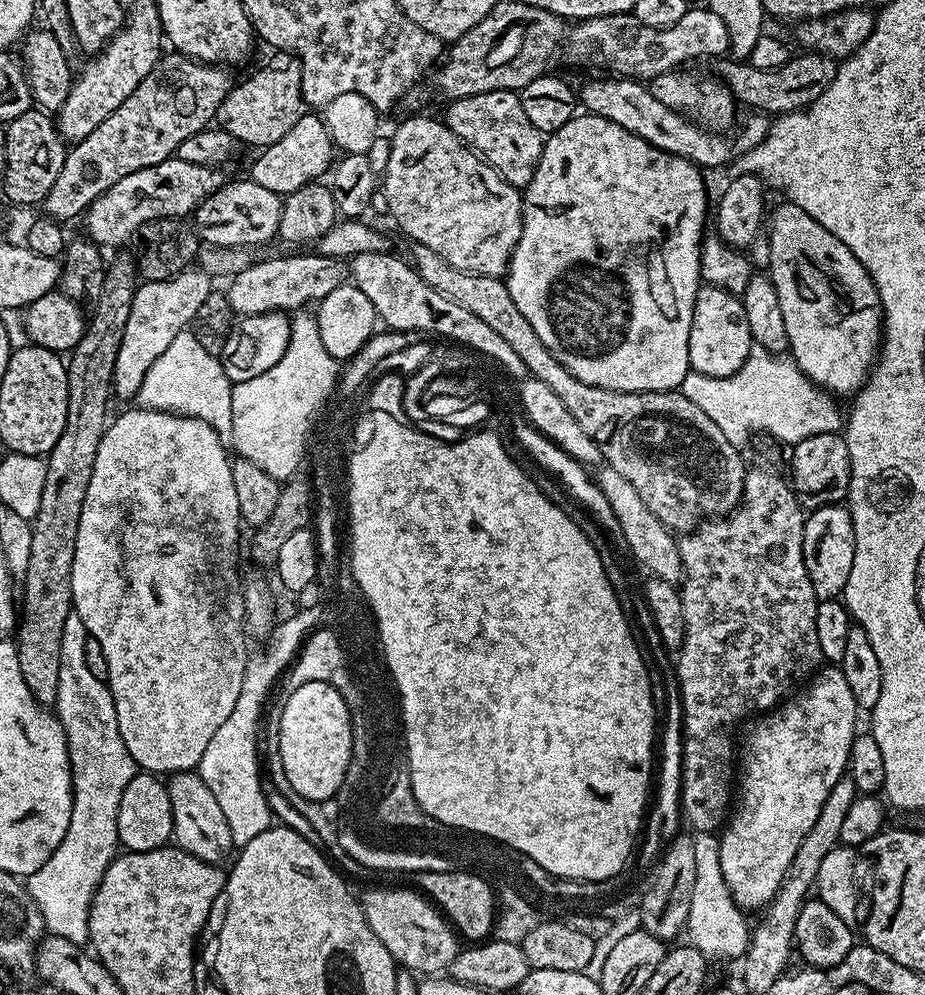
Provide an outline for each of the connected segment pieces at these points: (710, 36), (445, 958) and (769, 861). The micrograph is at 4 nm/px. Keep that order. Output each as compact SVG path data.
M706 6L689 7L681 20L665 28L644 26L636 16L623 12L573 23L566 36L566 56L567 52L576 64L593 64L596 68L609 68L609 73L620 78L650 82L658 74L687 65L687 60L723 57L728 52L728 35L722 18Z
M372 888L360 900L360 908L364 911L366 922L370 930L390 950L392 959L396 961L401 969L407 970L413 974L440 974L440 972L451 965L458 951L457 933L454 931L451 923L419 891L411 890L407 892L404 888Z
M824 666L811 682L747 725L744 741L738 744L738 799L718 836L722 878L726 878L726 886L739 908L763 909L774 898L778 886L782 886L782 878L786 870L790 870L790 862L794 862L802 838L810 834L810 826L814 826L818 814L822 814L826 794L834 790L834 782L838 782L849 767L851 744L858 735L856 715L854 694L850 694L850 685L839 667Z

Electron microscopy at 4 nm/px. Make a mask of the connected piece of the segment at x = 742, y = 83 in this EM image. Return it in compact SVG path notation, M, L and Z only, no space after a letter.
M807 50L792 55L786 66L778 66L774 70L758 70L758 66L731 58L717 59L715 64L715 75L732 91L737 105L744 107L745 104L752 108L748 110L760 114L783 114L809 108L834 82L838 67L837 61L831 56Z

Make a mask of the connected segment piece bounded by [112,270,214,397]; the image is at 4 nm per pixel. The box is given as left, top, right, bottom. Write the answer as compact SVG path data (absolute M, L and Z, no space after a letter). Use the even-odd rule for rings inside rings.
M203 270L192 271L182 271L168 280L145 280L137 287L134 306L130 306L130 319L126 321L126 334L122 334L122 346L118 346L118 358L114 362L112 392L115 395L135 397L139 393L142 378L146 378L146 370L150 370L150 366L158 362L158 358L162 358L166 346L174 342L177 334L191 325L194 314L198 314L202 302L206 302L206 298L214 290L213 277Z

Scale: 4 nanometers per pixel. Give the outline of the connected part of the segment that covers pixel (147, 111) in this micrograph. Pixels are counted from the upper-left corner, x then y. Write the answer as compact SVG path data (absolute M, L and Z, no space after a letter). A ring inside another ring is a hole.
M177 52L162 55L102 126L65 151L62 171L44 199L43 215L57 222L72 220L79 212L87 213L99 196L127 174L171 159L186 138L203 132L214 120L218 106L234 85L227 72L221 65L204 64Z

